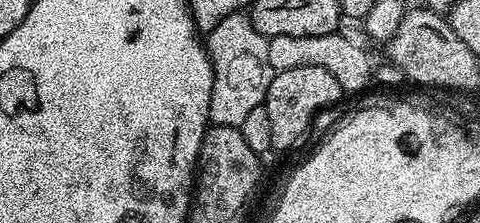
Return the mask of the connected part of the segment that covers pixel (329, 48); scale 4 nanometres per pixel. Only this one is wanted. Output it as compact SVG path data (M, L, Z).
M336 31L329 35L277 35L267 38L272 70L280 73L289 71L289 67L325 67L325 71L337 79L344 94L362 94L373 81L373 60L357 42L350 41L341 34L342 32Z

